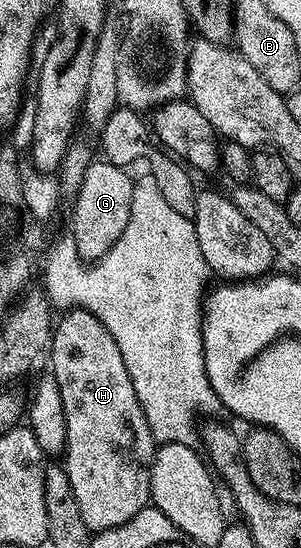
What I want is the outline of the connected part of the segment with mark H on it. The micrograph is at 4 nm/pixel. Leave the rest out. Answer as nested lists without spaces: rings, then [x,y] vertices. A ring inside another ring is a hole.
[[[71,308],[64,314],[67,315],[60,322],[58,319],[54,323],[51,332],[49,370],[57,380],[57,388],[61,388],[61,401],[65,403],[65,469],[69,484],[73,484],[73,496],[77,496],[77,508],[81,508],[87,529],[98,532],[117,528],[133,520],[137,512],[148,509],[151,502],[151,462],[157,443],[137,400],[137,392],[133,392],[133,380],[129,380],[125,360],[121,360],[121,348],[117,348],[117,340],[113,340],[105,324],[101,324],[101,320],[97,320],[97,316],[87,310]]]

